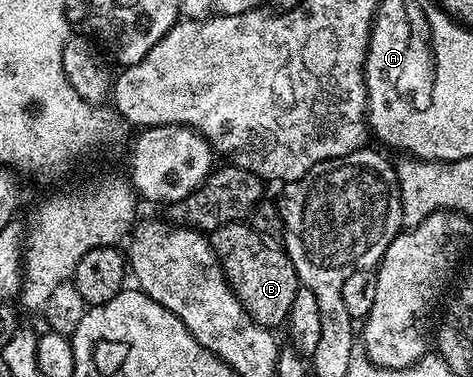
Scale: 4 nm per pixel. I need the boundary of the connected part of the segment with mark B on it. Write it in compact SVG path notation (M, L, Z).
M241 220L226 222L212 231L212 253L241 307L261 326L284 327L291 312L291 303L295 301L295 292L299 289L297 273L284 245L274 244L252 225L245 223L244 226L243 223Z

